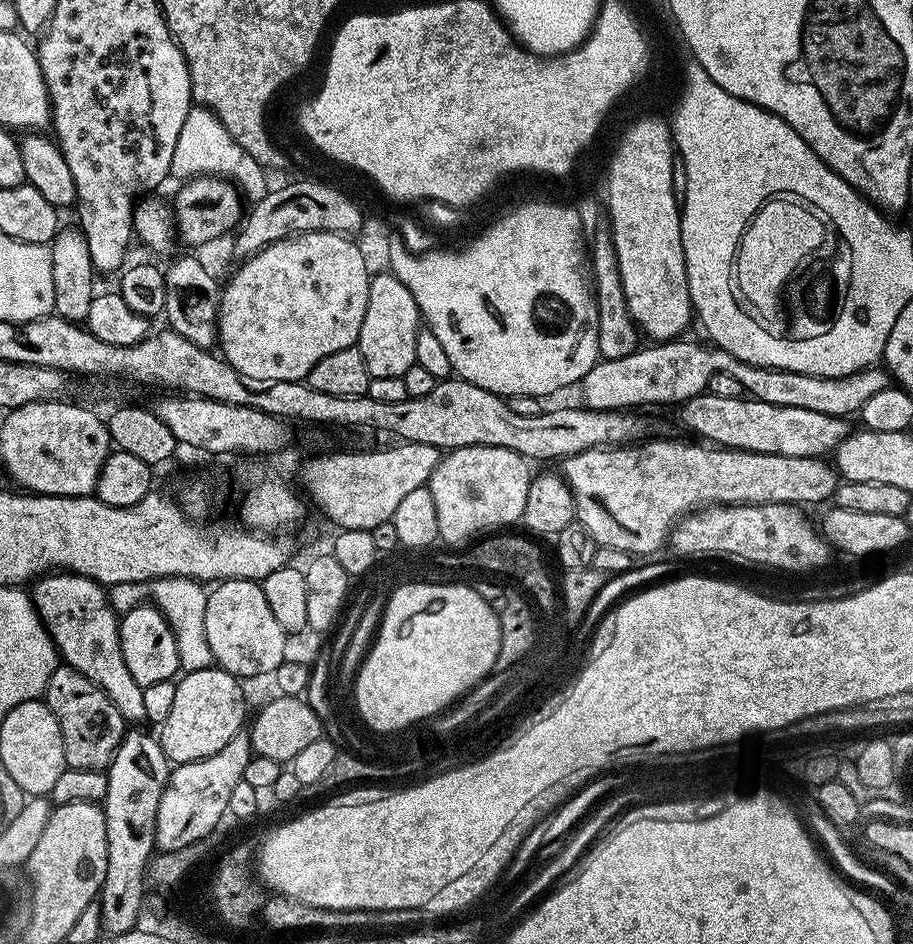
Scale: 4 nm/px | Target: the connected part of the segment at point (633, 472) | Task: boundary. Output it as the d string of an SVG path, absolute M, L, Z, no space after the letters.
M648 438L638 444L617 444L607 448L591 448L582 450L582 454L566 456L562 461L562 475L567 480L572 497L576 500L576 520L587 530L589 536L599 547L613 548L614 550L626 550L633 557L648 556L656 552L660 547L669 543L672 530L684 519L701 508L710 508L715 505L729 504L778 504L805 506L804 504L816 504L820 500L820 464L821 457L814 458L786 458L786 454L758 454L757 452L742 452L739 448L722 448L709 446L704 442L687 444L684 440L660 440L661 438Z

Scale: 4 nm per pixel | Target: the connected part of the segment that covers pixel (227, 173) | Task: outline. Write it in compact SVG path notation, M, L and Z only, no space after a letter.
M193 106L186 114L186 122L182 122L182 134L178 134L178 146L174 146L171 175L177 176L177 181L180 182L191 180L193 176L223 176L240 189L243 199L248 202L261 200L270 190L270 183L268 184L267 178L264 177L267 176L264 167L254 162L254 158L250 158L250 154L246 154L246 150L242 150L242 146L238 146L234 138L230 138L226 126L222 126L220 119L209 108L203 106Z

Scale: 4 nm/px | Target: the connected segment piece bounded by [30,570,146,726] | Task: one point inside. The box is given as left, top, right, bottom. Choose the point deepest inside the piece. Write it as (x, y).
(76, 610)

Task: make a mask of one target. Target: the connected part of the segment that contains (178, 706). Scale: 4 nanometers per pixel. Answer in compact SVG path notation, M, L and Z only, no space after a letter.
M215 666L179 677L170 718L158 728L161 748L173 765L206 758L222 750L230 738L242 731L246 716L244 720L244 692L240 684L237 677Z

